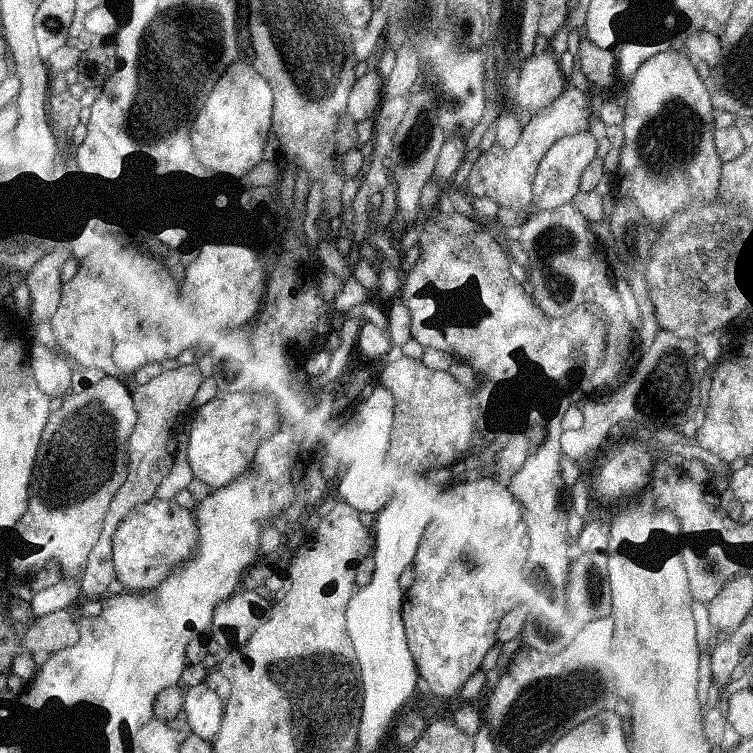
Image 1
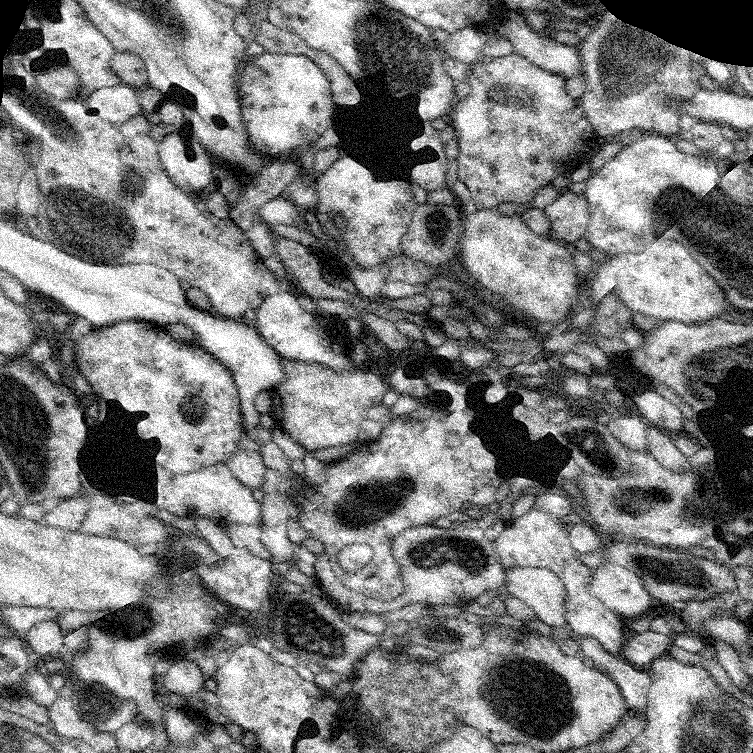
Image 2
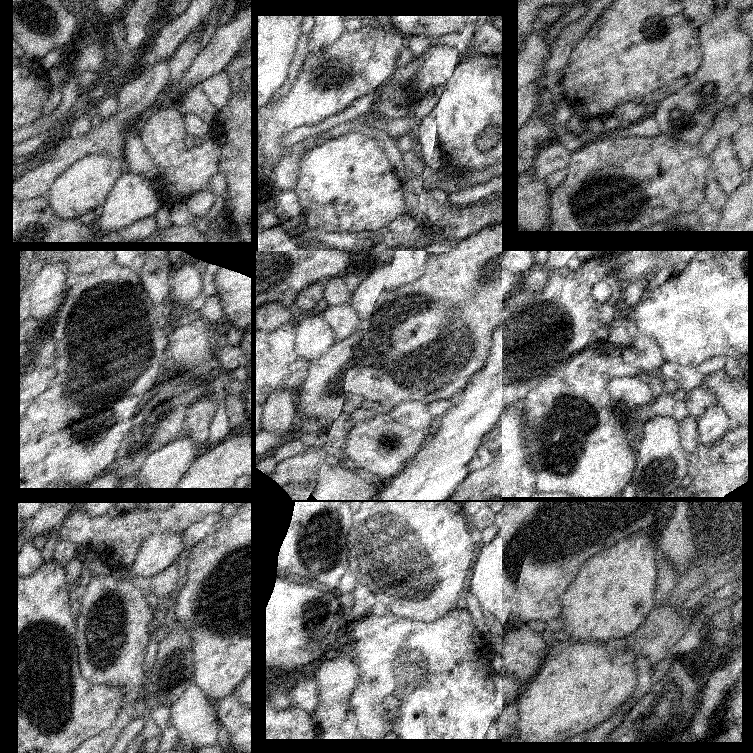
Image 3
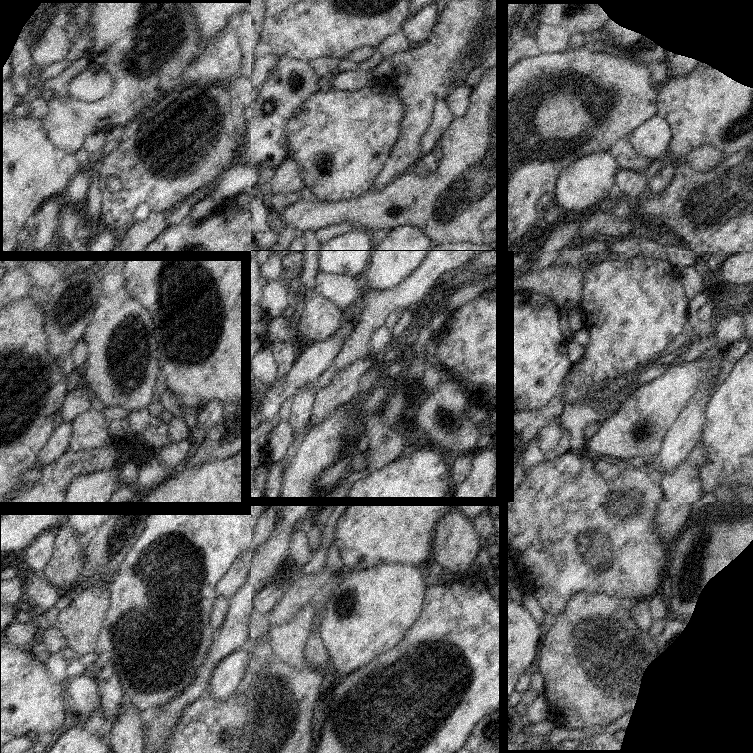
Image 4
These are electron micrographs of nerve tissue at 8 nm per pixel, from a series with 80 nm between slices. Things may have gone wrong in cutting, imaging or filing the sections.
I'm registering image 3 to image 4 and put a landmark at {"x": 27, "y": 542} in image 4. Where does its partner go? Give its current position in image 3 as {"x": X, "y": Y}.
{"x": 230, "y": 442}

